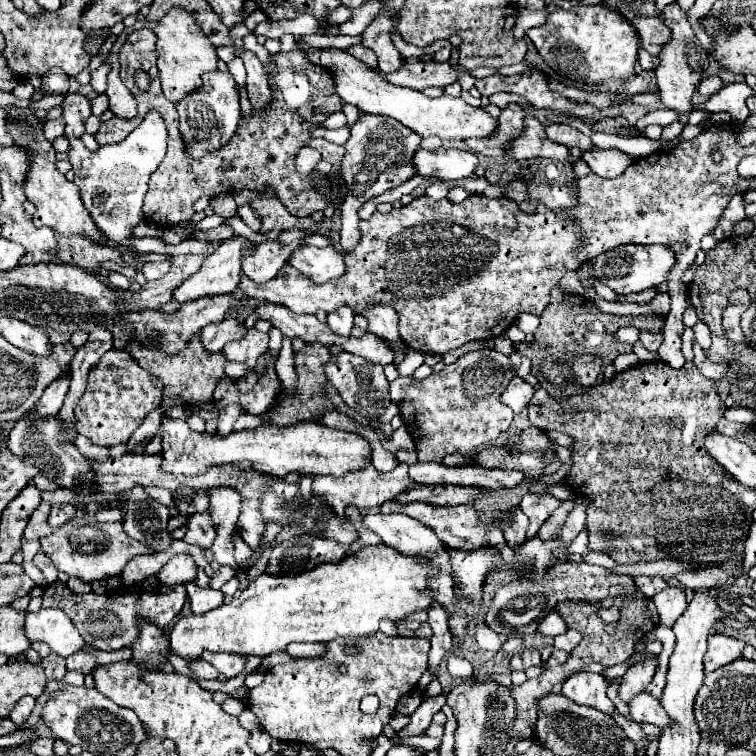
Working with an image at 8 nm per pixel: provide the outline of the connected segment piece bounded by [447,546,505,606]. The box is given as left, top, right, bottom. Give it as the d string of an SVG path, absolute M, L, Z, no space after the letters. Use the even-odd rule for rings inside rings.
M497 546L479 548L473 552L463 552L457 548L447 548L451 562L451 578L455 580L455 590L461 600L473 606L483 604L483 588L491 568L505 564Z

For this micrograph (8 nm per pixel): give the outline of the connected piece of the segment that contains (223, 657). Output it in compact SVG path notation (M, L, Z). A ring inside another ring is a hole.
M209 650L203 652L201 658L207 660L209 664L213 664L213 666L215 666L221 674L225 674L227 678L237 676L237 674L243 670L245 662L247 662L247 660L243 660L243 656L239 656L239 654L231 654L231 652L209 652Z

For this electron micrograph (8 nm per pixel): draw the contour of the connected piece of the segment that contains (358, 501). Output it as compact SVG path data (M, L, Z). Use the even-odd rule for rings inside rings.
M399 464L395 470L387 472L387 474L377 474L377 470L371 466L367 470L359 470L359 472L351 472L351 476L315 476L313 480L313 492L317 496L323 496L323 500L327 500L327 504L331 504L331 508L339 510L339 514L347 508L347 506L357 506L357 508L375 508L379 504L383 504L385 500L393 500L395 496L407 492L415 482L411 482L411 478L407 476L407 464Z

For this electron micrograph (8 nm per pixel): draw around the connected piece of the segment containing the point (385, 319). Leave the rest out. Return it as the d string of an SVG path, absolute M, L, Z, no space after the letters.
M377 302L377 304L361 310L359 314L369 320L369 328L367 328L369 332L375 332L377 336L383 336L385 340L391 340L393 348L403 346L403 342L399 338L399 330L397 330L397 314L395 314L391 304Z

